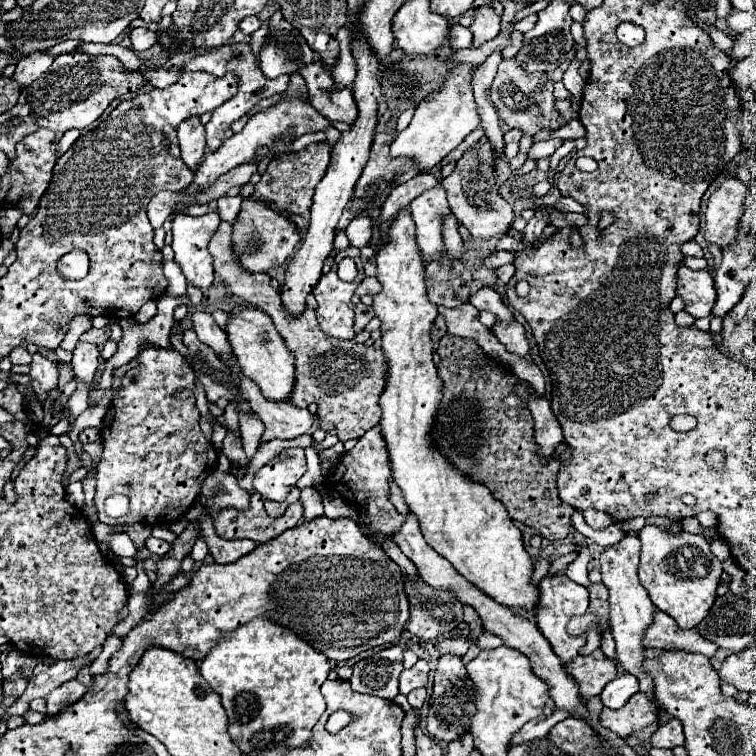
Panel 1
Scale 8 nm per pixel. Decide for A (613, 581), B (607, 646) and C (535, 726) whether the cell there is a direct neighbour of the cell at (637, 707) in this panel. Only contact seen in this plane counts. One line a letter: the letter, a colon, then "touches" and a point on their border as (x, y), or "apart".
A: touches (647, 695)
B: apart
C: apart

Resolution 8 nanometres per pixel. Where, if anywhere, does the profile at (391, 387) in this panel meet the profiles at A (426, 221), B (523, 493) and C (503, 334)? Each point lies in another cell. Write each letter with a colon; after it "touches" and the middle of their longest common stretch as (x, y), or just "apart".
A: touches (415, 232)
B: touches (452, 462)
C: apart

